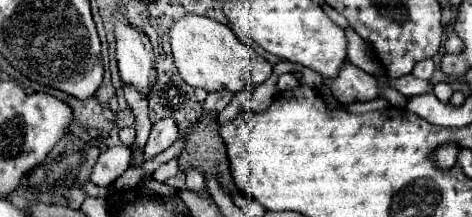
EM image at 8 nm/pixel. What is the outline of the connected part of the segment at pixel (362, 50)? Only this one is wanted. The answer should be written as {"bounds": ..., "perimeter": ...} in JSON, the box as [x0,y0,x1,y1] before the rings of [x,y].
{"bounds":[344,27,382,75],"perimeter":[[[350,27],[344,29],[346,39],[348,39],[348,61],[356,67],[360,67],[362,71],[370,73],[370,75],[382,75],[382,67],[378,61],[374,61],[374,57],[370,55],[370,49],[366,45],[364,39],[358,37],[356,31],[352,31]]]}

